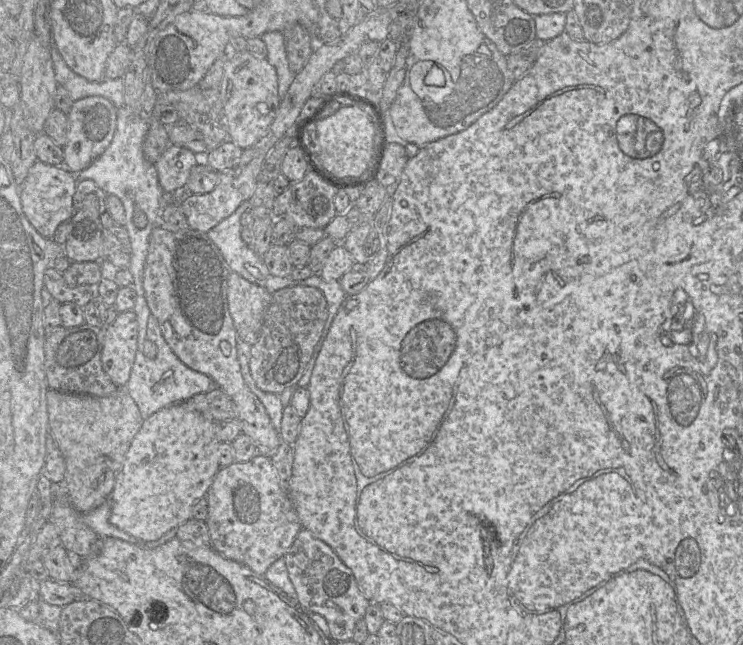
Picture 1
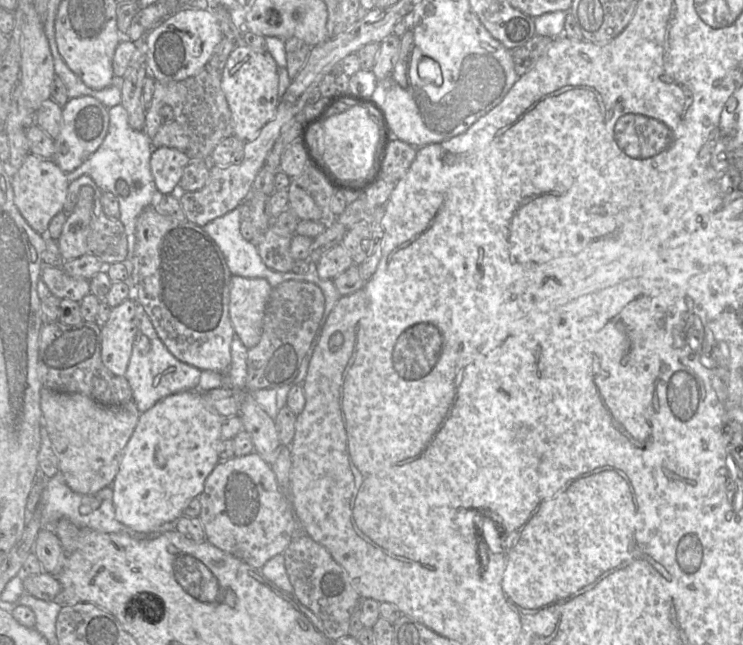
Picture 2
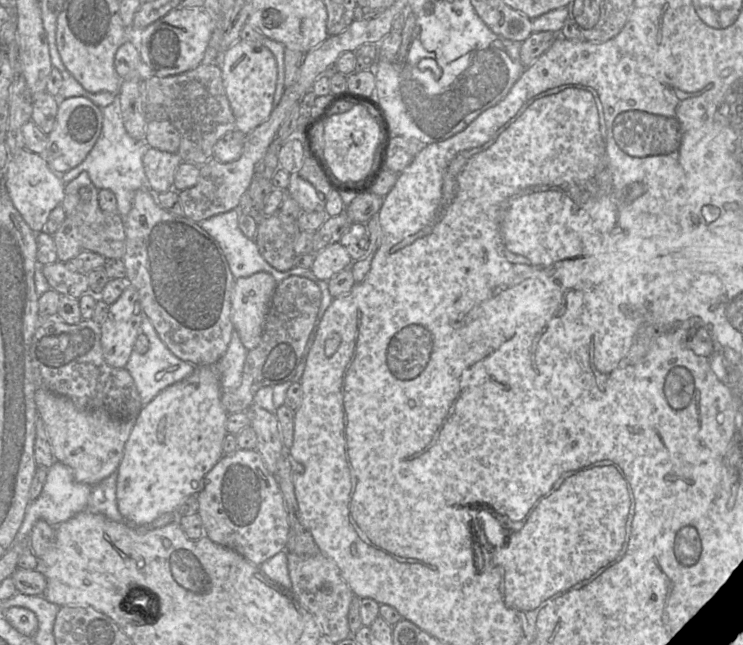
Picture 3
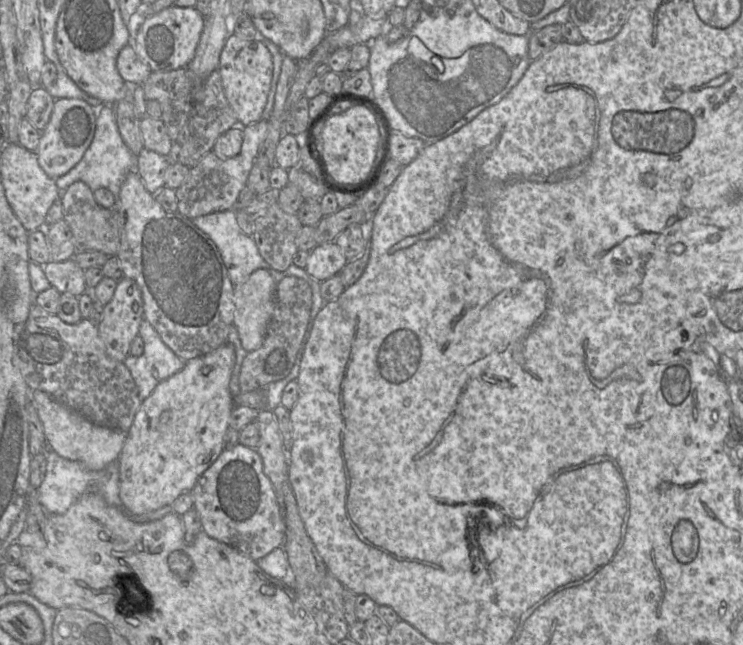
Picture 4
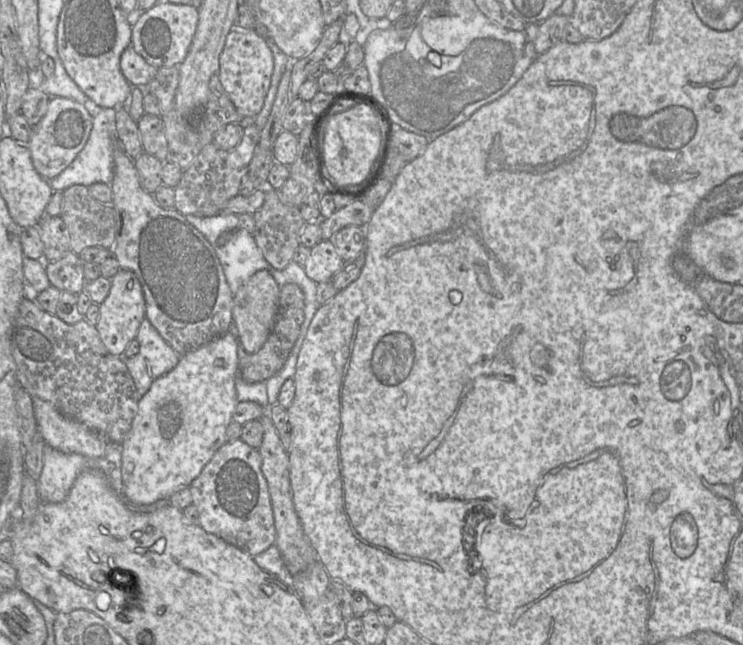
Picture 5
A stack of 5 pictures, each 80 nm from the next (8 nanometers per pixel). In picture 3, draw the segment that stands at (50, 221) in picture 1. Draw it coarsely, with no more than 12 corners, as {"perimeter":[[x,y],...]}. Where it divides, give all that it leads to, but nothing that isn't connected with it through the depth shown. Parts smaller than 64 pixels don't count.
{"perimeter":[[10,154],[9,197],[34,232],[64,199],[65,184],[41,155]]}

